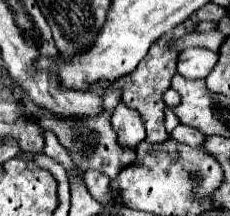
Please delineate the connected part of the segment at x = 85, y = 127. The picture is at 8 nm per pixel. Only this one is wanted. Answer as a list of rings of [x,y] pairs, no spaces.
[[[108,89],[104,91],[102,99],[104,99],[104,113],[96,119],[52,119],[52,115],[48,115],[44,111],[44,117],[38,119],[40,125],[46,129],[46,131],[54,131],[56,137],[60,139],[60,143],[70,151],[74,163],[78,169],[82,171],[88,171],[88,169],[98,169],[98,171],[104,171],[110,179],[112,175],[118,175],[124,167],[132,165],[136,161],[136,153],[132,149],[124,149],[122,145],[118,145],[118,137],[110,125],[110,117],[112,117],[112,107],[116,105],[116,101],[120,101],[122,93],[118,89]]]

